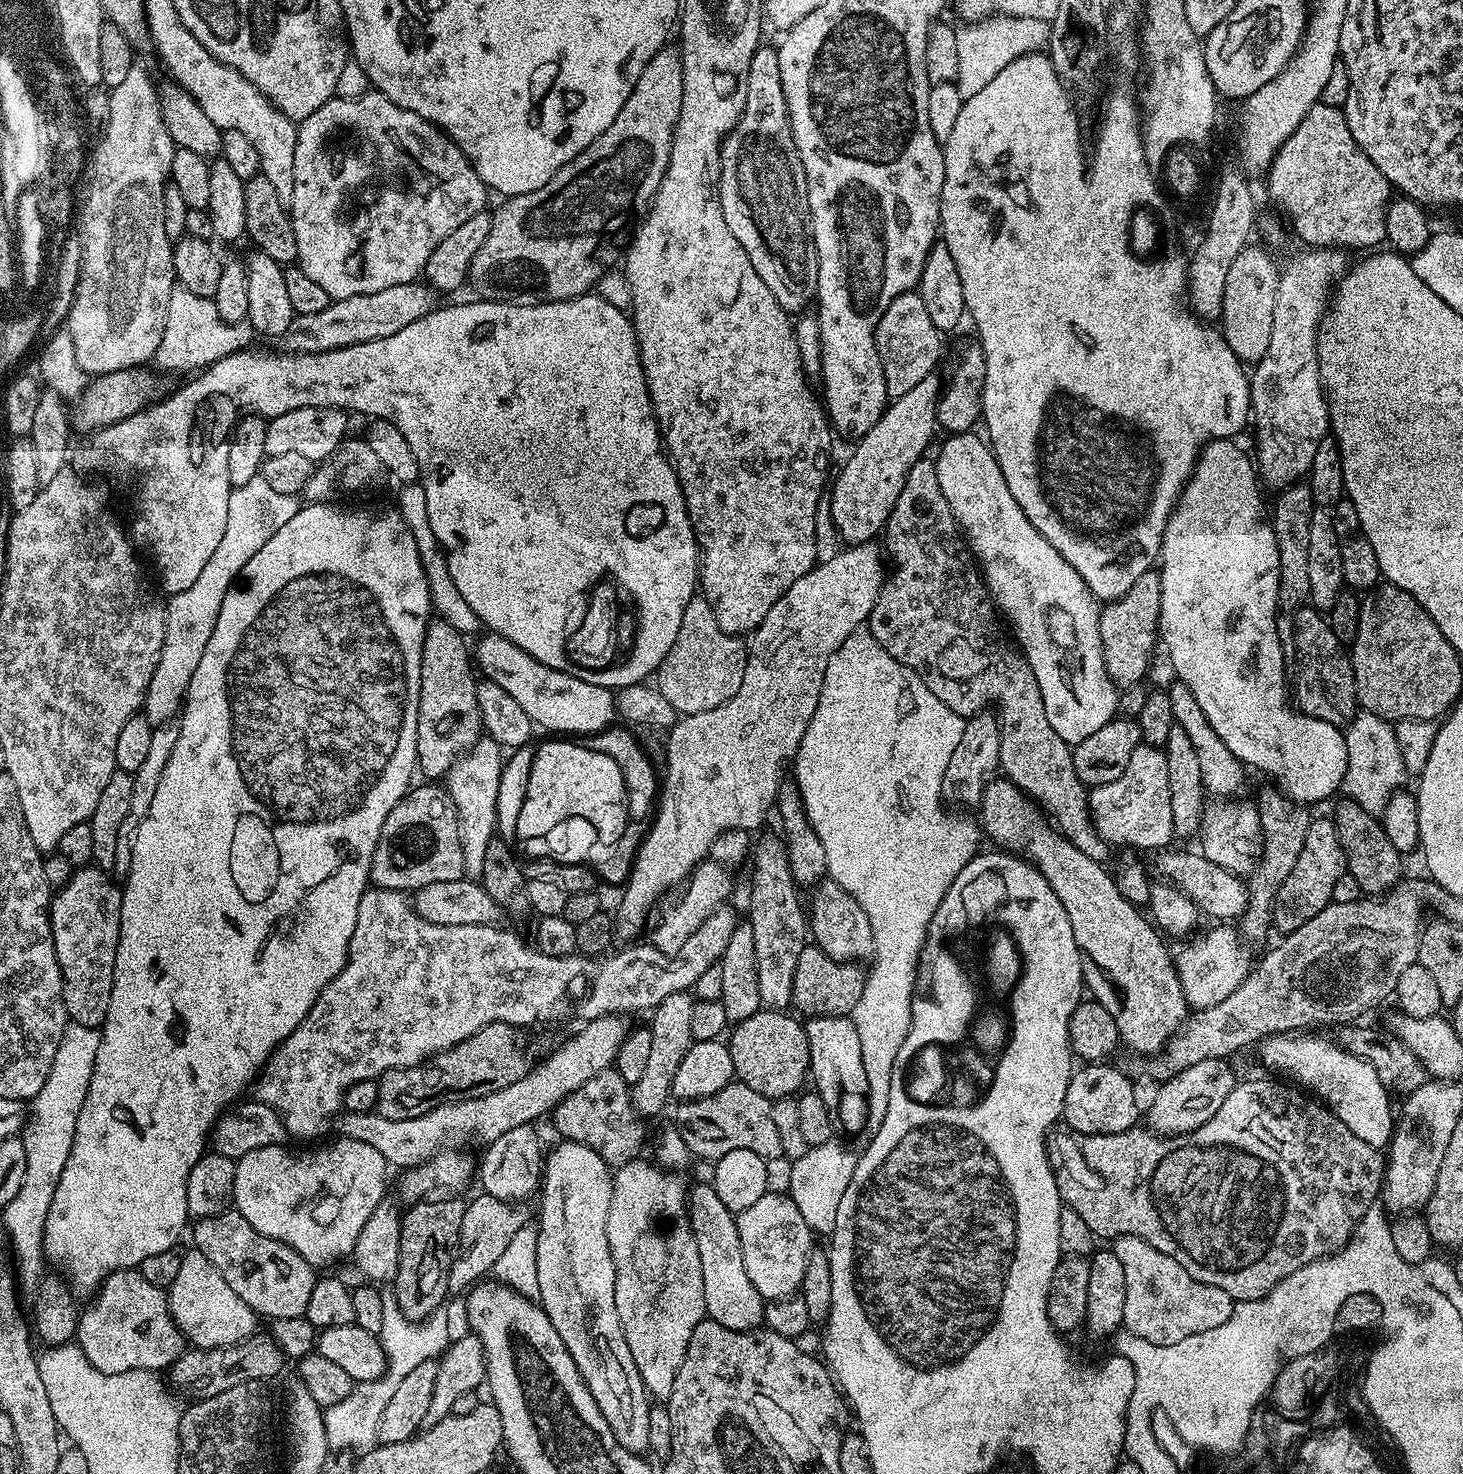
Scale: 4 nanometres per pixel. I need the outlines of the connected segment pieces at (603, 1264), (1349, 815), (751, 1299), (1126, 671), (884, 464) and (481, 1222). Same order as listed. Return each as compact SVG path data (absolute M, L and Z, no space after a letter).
M564 1140L549 1156L547 1153L538 1189L540 1220L537 1230L537 1272L538 1289L541 1290L538 1303L550 1318L554 1330L562 1334L562 1342L566 1342L566 1350L570 1350L590 1394L594 1394L598 1410L602 1410L606 1422L610 1422L610 1430L614 1430L614 1438L618 1438L626 1450L644 1454L649 1451L647 1435L650 1431L650 1397L644 1391L644 1383L638 1374L638 1366L634 1366L634 1358L630 1358L630 1346L626 1346L622 1322L618 1318L618 1306L614 1306L616 1271L614 1258L610 1254L610 1242L606 1238L606 1214L610 1214L612 1178L613 1173L607 1162L585 1144Z
M1349 798L1342 800L1336 808L1334 819L1338 830L1338 842L1342 842L1346 870L1358 878L1358 884L1364 894L1372 898L1383 897L1402 879L1400 873L1402 854L1394 848L1386 836L1381 821L1375 815L1364 810L1354 800Z
M704 1182L704 1184L691 1185L688 1192L688 1221L692 1223L692 1233L694 1238L698 1242L698 1258L702 1258L702 1286L704 1287L704 1293L706 1294L706 1313L714 1321L718 1322L722 1326L726 1326L730 1330L735 1332L750 1332L761 1327L764 1318L764 1305L766 1301L760 1297L758 1290L754 1290L754 1286L750 1282L750 1278L746 1274L744 1269L744 1263L742 1262L742 1242L738 1238L738 1226L736 1225L736 1217L730 1210L726 1210L726 1206L722 1206L722 1198L718 1198L718 1194L712 1189L711 1183Z
M1159 571L1142 574L1142 578L1124 596L1105 603L1100 614L1102 650L1108 676L1117 689L1132 688L1144 676L1152 647L1158 644L1160 607L1162 606L1162 586Z
M933 374L922 378L922 382L918 382L918 386L910 390L910 394L895 397L882 414L882 418L878 418L878 422L874 422L869 432L855 441L856 449L853 450L852 457L841 466L837 476L835 473L830 484L830 499L826 504L826 512L832 515L832 524L836 527L837 534L844 539L845 545L875 541L876 535L879 532L881 535L887 529L890 514L898 502L898 494L902 494L902 486L906 486L914 462L925 459L927 452L924 451L927 450L932 435L938 432L936 401L939 400L942 391L942 380L938 377L939 375Z
M477 1194L464 1205L460 1241L456 1247L456 1257L450 1266L448 1279L449 1293L467 1293L477 1282L483 1281L493 1271L498 1258L505 1253L506 1246L513 1241L514 1234L529 1223L530 1216L520 1202L499 1200L493 1196Z

